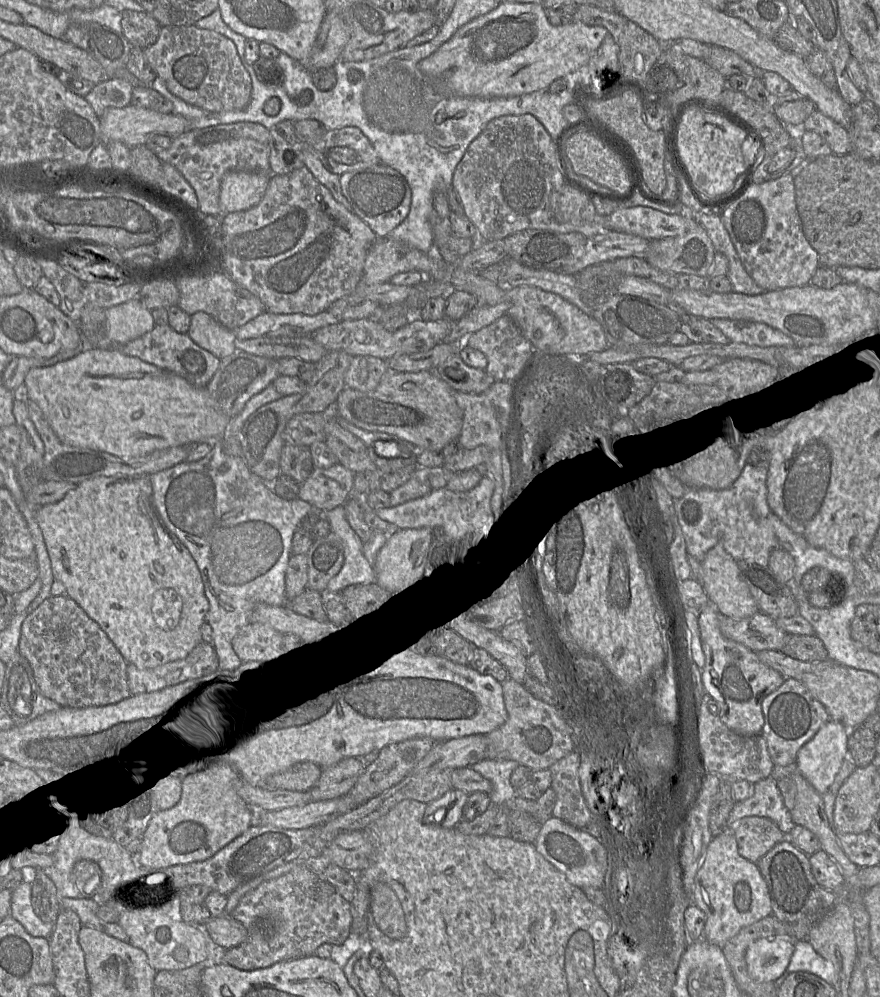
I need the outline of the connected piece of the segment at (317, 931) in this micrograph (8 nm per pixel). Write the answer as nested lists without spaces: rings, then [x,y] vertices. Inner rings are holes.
[[[308,863],[297,864],[288,873],[263,881],[241,898],[230,917],[244,926],[247,937],[239,946],[226,950],[223,963],[243,971],[267,968],[281,961],[314,955],[317,948],[325,943],[342,945],[351,933],[352,924],[351,902],[315,873]]]

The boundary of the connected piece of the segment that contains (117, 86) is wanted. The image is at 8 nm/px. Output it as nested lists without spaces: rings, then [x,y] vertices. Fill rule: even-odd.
[[[121,78],[95,84],[84,97],[95,114],[101,117],[108,108],[123,108],[131,103],[133,85]]]

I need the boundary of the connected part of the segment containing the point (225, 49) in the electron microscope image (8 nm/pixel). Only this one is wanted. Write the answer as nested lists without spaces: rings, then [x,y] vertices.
[[[195,25],[165,26],[144,55],[167,89],[188,104],[218,113],[244,109],[250,102],[252,82],[236,45],[218,32]]]

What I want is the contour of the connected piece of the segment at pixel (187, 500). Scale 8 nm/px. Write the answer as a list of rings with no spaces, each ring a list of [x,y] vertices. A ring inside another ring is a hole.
[[[221,439],[210,443],[211,452],[201,460],[183,461],[149,477],[152,501],[158,516],[165,527],[187,548],[199,569],[204,594],[209,603],[205,623],[212,629],[212,646],[218,658],[219,676],[225,676],[222,668],[230,673],[239,673],[240,664],[236,659],[232,640],[243,627],[252,623],[251,615],[255,607],[260,603],[287,607],[285,575],[292,554],[293,534],[313,506],[299,499],[281,499],[267,482],[249,470],[242,456],[224,455],[221,452]],[[225,462],[228,470],[221,473],[219,468]]]

